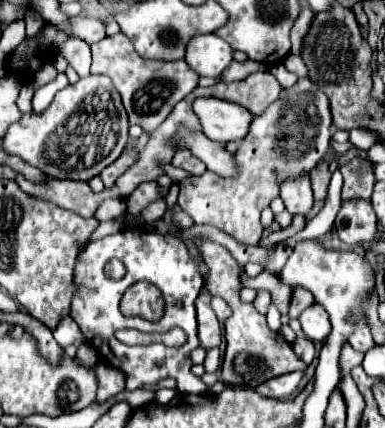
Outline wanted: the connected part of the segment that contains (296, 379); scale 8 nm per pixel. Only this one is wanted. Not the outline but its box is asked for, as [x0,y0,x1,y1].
[257,372,303,400]

